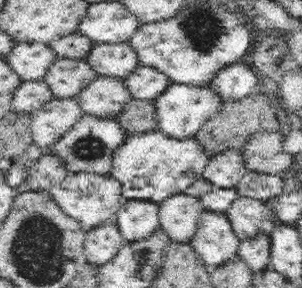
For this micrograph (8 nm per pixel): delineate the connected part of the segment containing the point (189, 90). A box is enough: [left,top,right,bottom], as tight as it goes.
[153,84,221,138]

